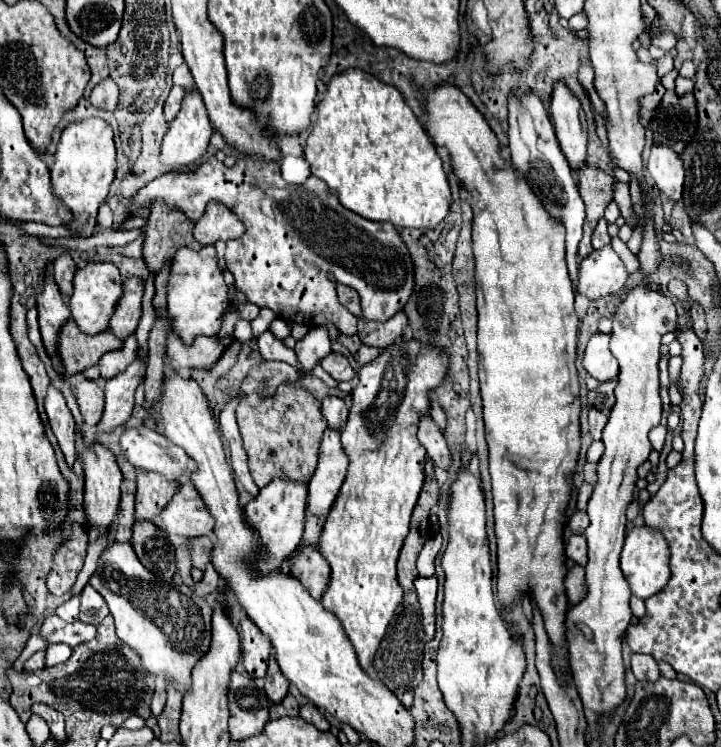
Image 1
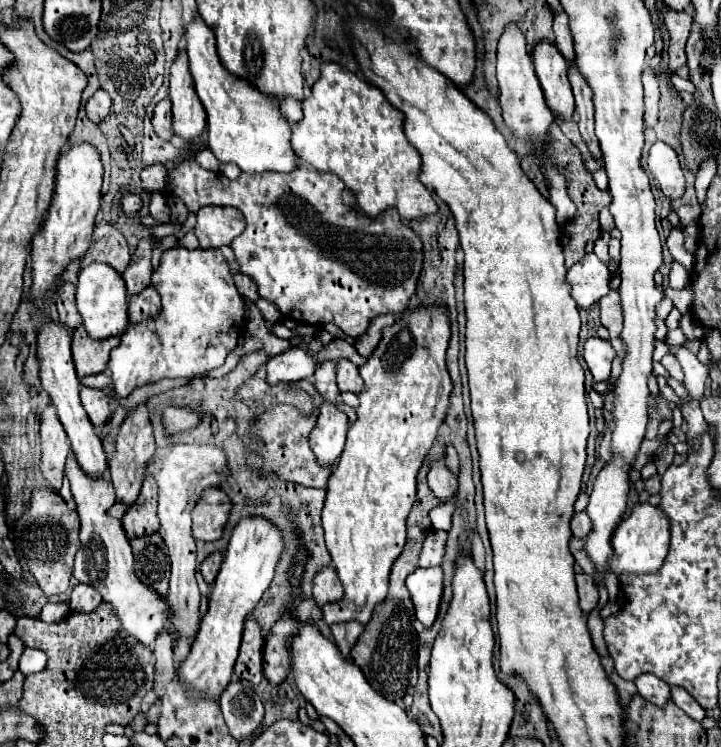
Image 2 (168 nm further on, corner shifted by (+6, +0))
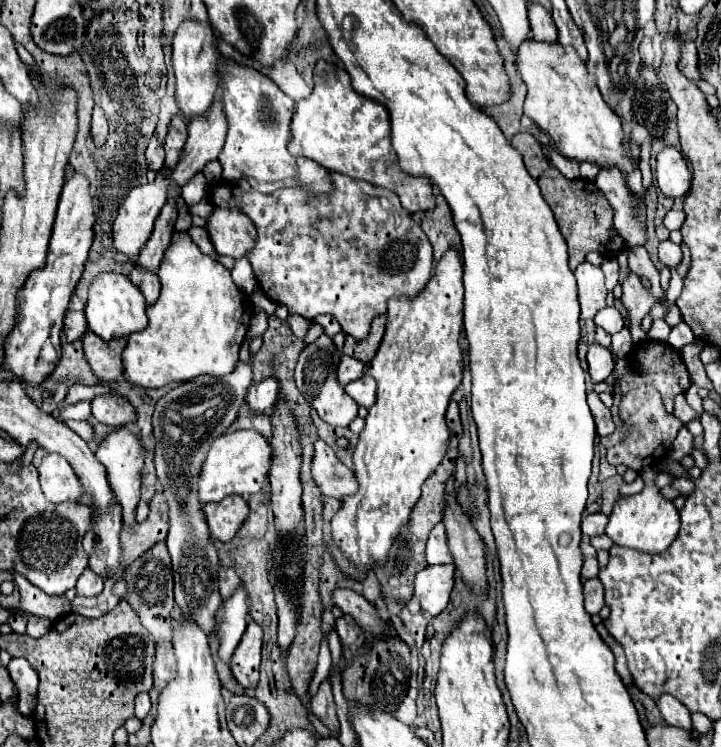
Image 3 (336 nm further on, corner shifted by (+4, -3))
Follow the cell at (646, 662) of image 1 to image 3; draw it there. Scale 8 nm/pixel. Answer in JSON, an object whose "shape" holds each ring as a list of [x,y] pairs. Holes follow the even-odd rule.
{"shape":[[[663,693],[655,699],[663,719],[669,723],[669,725],[675,725],[675,727],[685,727],[685,729],[693,729],[691,725],[691,715],[689,715],[689,709],[685,705],[681,705],[673,695],[669,693]]]}

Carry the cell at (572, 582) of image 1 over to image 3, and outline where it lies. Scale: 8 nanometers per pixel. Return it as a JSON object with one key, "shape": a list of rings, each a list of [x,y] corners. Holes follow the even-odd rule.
{"shape":[[[595,577],[595,579],[587,579],[583,583],[583,595],[585,595],[585,609],[589,615],[595,615],[601,611],[601,607],[605,605],[605,599],[603,599],[603,585],[601,581]]]}

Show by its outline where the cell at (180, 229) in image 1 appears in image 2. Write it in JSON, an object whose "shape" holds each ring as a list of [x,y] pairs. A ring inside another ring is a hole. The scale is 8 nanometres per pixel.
{"shape":[[[151,164],[151,166],[145,166],[143,172],[141,172],[141,182],[143,186],[151,192],[151,190],[159,190],[163,192],[163,186],[165,186],[165,180],[167,178],[167,168],[163,164]]]}

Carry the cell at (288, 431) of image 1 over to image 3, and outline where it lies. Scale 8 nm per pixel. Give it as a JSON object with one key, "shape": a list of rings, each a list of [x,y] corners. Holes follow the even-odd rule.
{"shape":[[[321,439],[315,441],[311,475],[323,495],[343,499],[345,495],[351,495],[353,491],[357,491],[357,479],[353,471],[347,465],[343,465],[335,457],[333,449]]]}

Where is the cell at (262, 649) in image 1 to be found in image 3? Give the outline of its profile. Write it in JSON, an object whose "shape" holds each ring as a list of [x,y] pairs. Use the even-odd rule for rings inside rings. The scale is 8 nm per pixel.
{"shape":[[[249,621],[247,631],[241,639],[241,647],[237,647],[237,655],[233,655],[233,663],[231,663],[233,677],[247,691],[253,691],[259,683],[261,645],[263,645],[263,631],[255,621]]]}

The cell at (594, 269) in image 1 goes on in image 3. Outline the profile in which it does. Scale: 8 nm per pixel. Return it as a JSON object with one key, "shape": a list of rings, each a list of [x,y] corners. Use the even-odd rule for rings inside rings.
{"shape":[[[581,263],[575,269],[577,287],[579,287],[579,303],[581,303],[581,319],[593,319],[599,309],[603,309],[607,289],[605,289],[605,277],[601,267],[591,263]]]}

